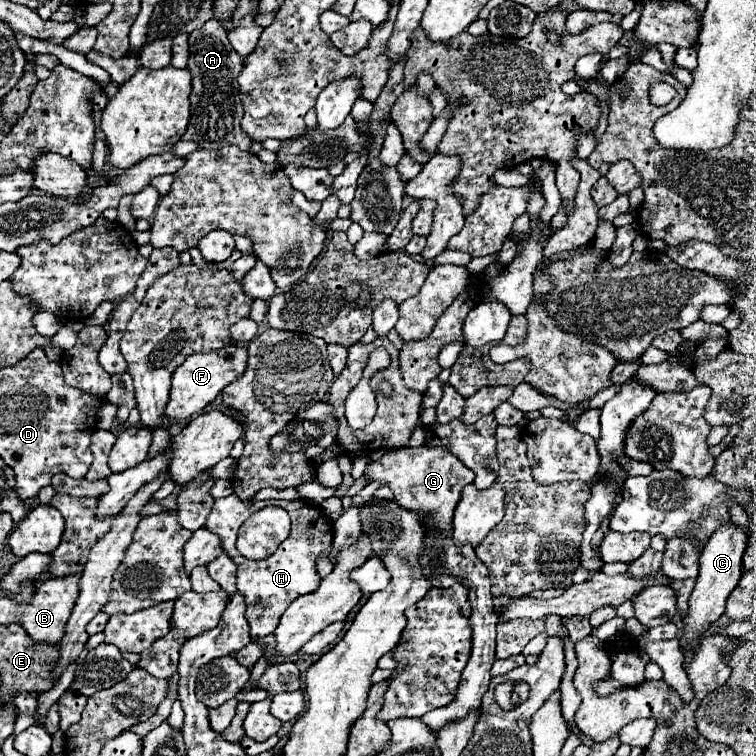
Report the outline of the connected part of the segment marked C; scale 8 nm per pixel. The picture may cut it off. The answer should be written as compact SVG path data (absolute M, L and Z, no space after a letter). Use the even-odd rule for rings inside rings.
M731 521L723 523L719 527L719 531L715 531L715 535L711 535L711 539L707 541L707 545L701 553L699 577L697 577L695 589L691 593L691 599L689 599L689 613L683 619L685 621L685 641L689 645L693 645L701 637L701 633L715 619L719 619L723 615L727 595L735 589L735 585L739 583L739 579L743 575L745 549L747 549L747 531L743 527L733 525Z

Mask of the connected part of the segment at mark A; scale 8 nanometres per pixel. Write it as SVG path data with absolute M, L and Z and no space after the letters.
M209 19L201 29L195 29L189 35L189 65L193 73L193 91L191 91L191 119L183 135L185 141L195 141L203 149L219 149L225 145L237 145L241 151L251 149L251 139L241 129L243 105L239 99L237 77L243 69L241 57L235 53L227 39L225 27L217 19Z

